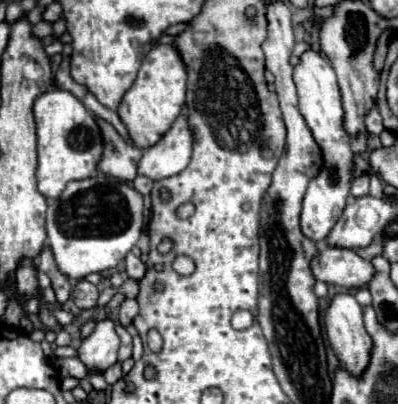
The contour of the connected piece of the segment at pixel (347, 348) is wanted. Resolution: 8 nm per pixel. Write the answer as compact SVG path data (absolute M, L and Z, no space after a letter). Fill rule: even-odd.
M337 294L325 312L327 338L339 362L351 372L361 374L369 364L371 336L363 326L363 308L353 294Z

